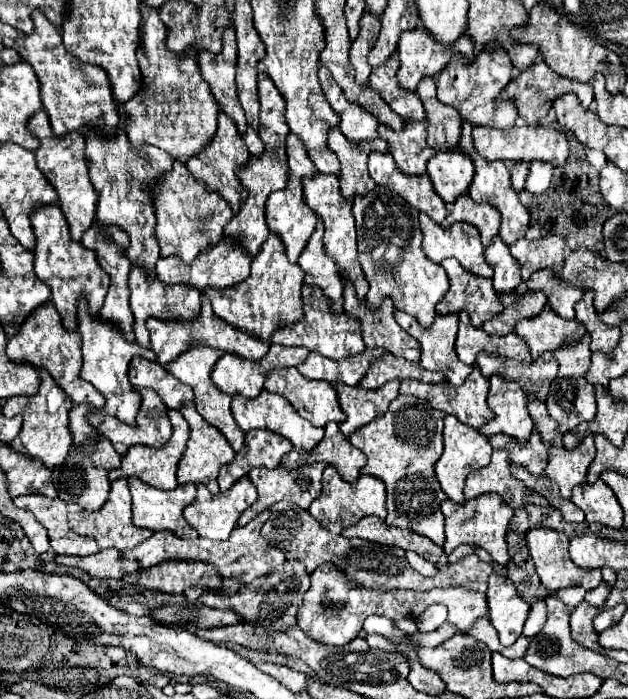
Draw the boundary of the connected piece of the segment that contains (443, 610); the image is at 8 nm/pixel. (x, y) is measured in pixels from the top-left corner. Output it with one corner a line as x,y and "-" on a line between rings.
431,605
417,621
417,627
421,633
429,633
429,631
435,631
437,627
441,627
447,619
447,607
443,605

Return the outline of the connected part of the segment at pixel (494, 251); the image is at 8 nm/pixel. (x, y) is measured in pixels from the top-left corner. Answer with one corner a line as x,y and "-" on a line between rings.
495,237
491,247
485,249
485,259
491,265
491,269
495,271
493,287
495,287
497,295
513,293
517,289
517,285
521,283
521,275
519,275
519,263
515,263
515,259
511,259
509,247
503,247
503,243
499,243
499,237

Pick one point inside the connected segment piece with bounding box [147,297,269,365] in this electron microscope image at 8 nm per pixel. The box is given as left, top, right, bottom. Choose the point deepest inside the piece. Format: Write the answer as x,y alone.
169,340

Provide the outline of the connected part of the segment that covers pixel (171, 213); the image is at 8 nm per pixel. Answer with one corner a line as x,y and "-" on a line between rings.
175,163
173,169
155,185
155,215
157,215
157,239
161,257
175,255
183,263
191,263
201,251
219,243
223,227
233,219
229,203
219,195
203,187
183,163

